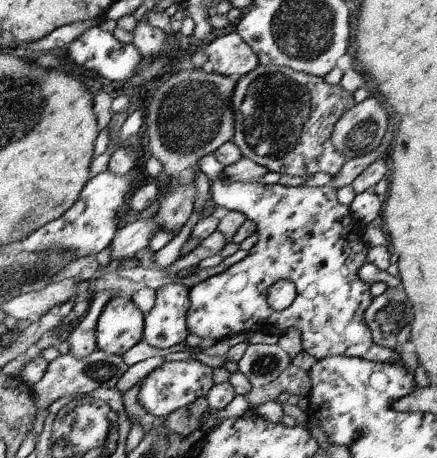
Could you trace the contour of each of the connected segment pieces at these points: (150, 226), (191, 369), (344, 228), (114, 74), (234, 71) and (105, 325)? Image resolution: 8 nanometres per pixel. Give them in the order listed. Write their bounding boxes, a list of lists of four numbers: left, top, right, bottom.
[[110,218,162,260],[138,360,215,419],[187,156,400,364],[68,27,141,82],[200,32,259,76],[96,297,144,355]]

